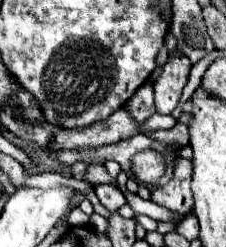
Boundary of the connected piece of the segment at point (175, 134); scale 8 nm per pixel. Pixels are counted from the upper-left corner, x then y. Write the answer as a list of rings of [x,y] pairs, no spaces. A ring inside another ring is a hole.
[[[176,123],[168,131],[154,131],[152,139],[160,143],[182,143],[182,146],[186,146],[189,143],[188,127],[184,123]]]

